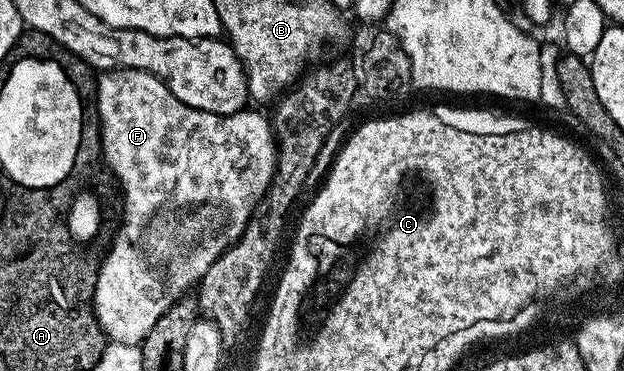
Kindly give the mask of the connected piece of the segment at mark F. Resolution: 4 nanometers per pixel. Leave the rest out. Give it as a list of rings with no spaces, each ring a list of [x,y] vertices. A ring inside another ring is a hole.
[[[108,69],[97,78],[97,83],[96,108],[100,145],[102,141],[102,153],[106,156],[111,171],[118,176],[118,181],[122,184],[122,197],[126,200],[126,206],[122,209],[122,226],[119,227],[102,265],[97,266],[98,282],[94,288],[94,314],[97,315],[100,327],[111,342],[120,345],[138,345],[146,338],[148,331],[156,327],[156,319],[160,319],[160,315],[164,315],[164,311],[168,311],[168,307],[175,305],[181,297],[187,296],[188,291],[193,290],[202,280],[204,271],[208,271],[208,267],[212,267],[212,263],[216,263],[216,259],[222,257],[222,252],[242,236],[256,203],[265,197],[266,190],[270,188],[274,171],[278,167],[278,147],[274,140],[271,122],[267,118],[265,121],[260,114],[250,113],[251,111],[233,113],[232,116],[225,117],[200,111],[196,107],[188,107],[188,103],[180,103],[180,99],[176,99],[176,95],[168,91],[168,87],[159,77],[143,69]]]

